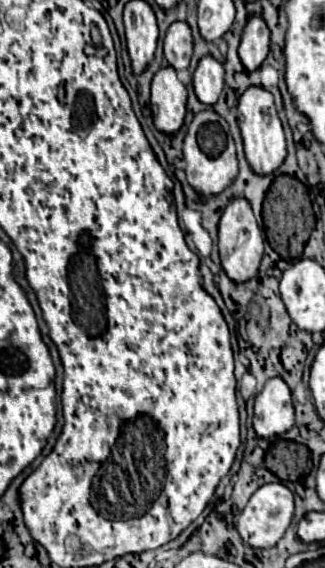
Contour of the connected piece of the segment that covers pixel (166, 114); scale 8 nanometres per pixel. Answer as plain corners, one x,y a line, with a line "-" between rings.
163,67
151,83
151,111
155,127
165,135
175,135
187,115
187,89
177,79
175,69

